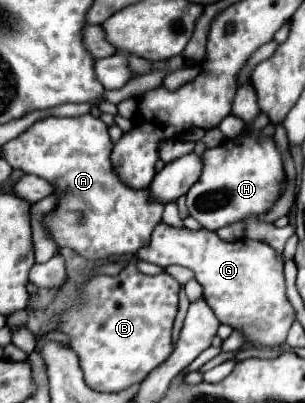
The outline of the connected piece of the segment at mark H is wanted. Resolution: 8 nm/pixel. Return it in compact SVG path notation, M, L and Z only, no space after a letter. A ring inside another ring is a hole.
M250 126L244 134L202 154L202 174L186 194L190 216L196 218L206 230L218 230L232 222L240 222L248 214L264 214L278 200L284 166L274 140L260 138L256 130L250 130Z

